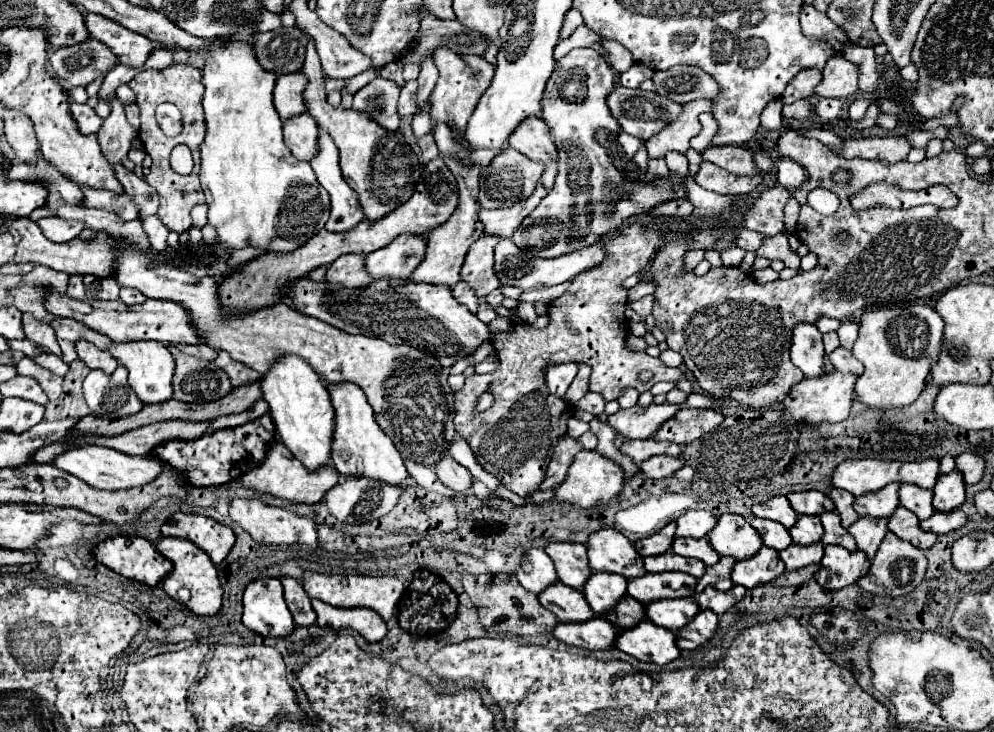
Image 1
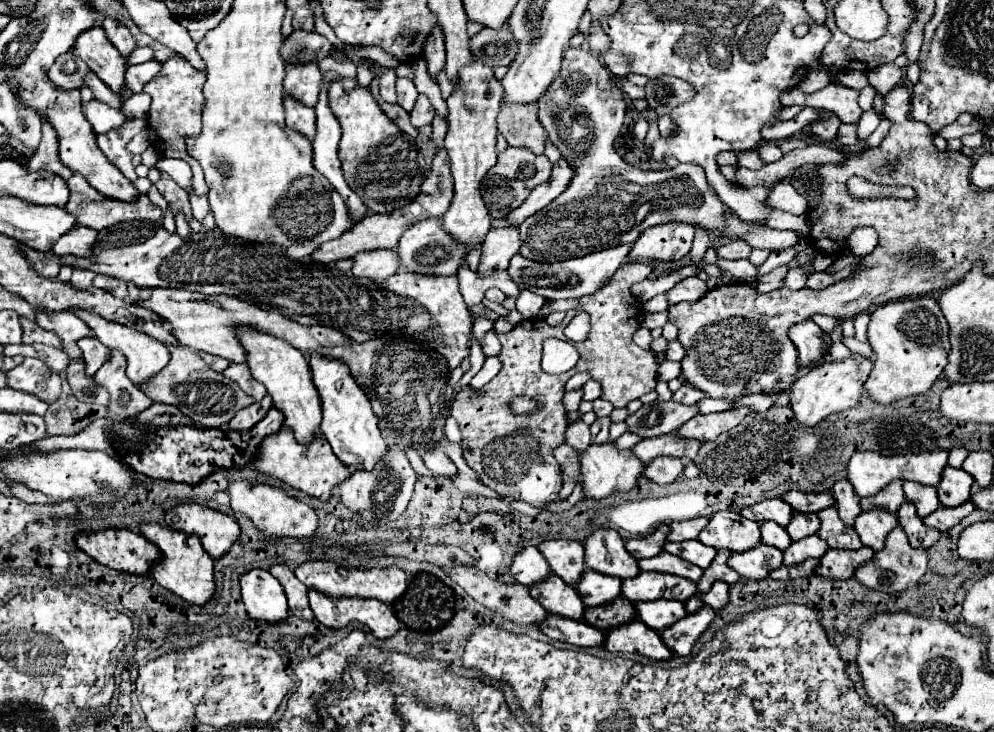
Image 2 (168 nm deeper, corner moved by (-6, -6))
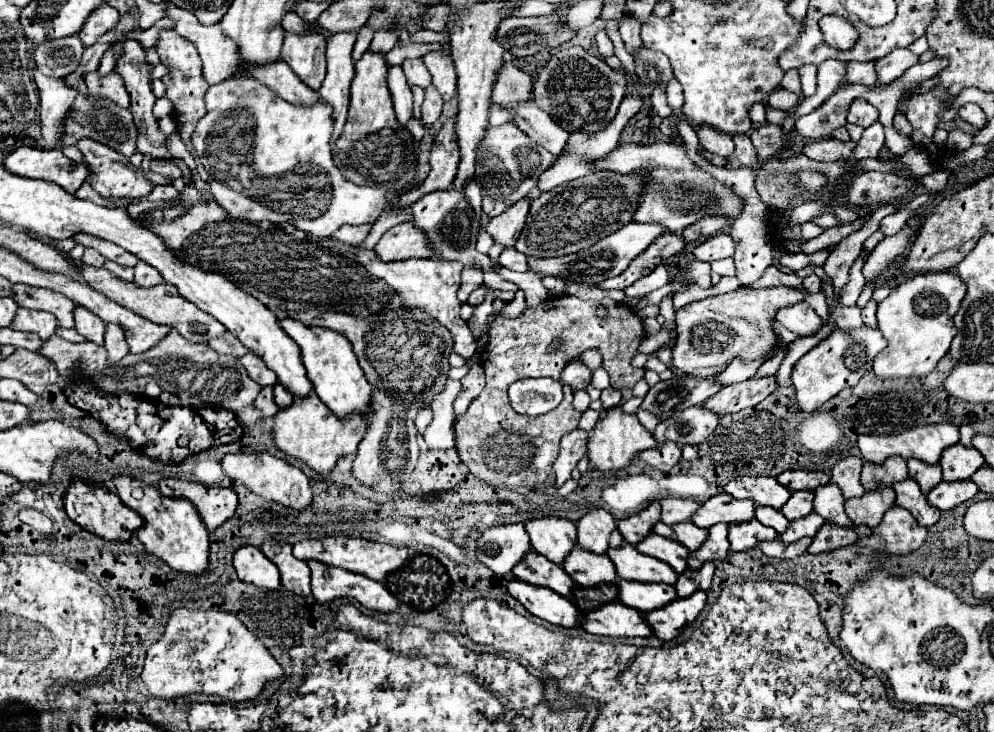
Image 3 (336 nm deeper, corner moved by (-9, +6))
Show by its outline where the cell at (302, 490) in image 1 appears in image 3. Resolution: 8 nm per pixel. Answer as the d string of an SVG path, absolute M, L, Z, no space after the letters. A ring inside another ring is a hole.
M314 391L302 399L296 399L290 407L280 409L274 419L276 445L284 453L308 463L318 473L328 473L336 465L338 457L356 453L356 447L368 427L368 415L350 415L350 419L338 419L334 413L330 413L330 409L318 399Z

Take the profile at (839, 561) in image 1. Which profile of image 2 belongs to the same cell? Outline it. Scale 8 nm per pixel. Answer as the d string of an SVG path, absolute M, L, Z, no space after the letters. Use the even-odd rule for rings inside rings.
M861 547L857 551L841 551L829 549L821 557L821 565L815 571L817 577L823 579L851 579L859 567L859 563L869 563L873 559L871 547Z

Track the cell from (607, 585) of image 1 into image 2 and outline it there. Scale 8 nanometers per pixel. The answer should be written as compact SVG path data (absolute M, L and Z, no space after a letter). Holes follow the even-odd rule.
M587 569L577 585L577 591L587 607L599 607L603 603L611 603L621 595L621 579L599 575L597 571Z

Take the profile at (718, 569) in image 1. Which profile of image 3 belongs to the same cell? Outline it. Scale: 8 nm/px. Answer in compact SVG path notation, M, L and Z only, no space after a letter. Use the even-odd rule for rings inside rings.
M716 523L714 527L708 529L708 537L702 543L702 547L698 547L698 551L690 553L688 567L696 569L696 567L702 567L702 563L706 563L706 561L712 561L714 565L722 565L722 561L726 559L728 549L730 549L728 525L726 523Z

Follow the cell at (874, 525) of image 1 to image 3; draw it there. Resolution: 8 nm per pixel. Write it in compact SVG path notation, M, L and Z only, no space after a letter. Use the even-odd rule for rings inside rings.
M878 487L874 491L866 491L862 497L848 499L844 503L844 511L854 525L868 525L874 529L882 515L894 505L896 493L892 487Z

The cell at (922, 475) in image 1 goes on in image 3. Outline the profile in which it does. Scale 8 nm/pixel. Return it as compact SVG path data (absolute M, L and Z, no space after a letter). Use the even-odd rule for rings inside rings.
M936 423L936 425L924 425L924 427L914 427L912 431L904 431L898 435L860 435L858 437L858 447L862 453L864 461L870 463L882 463L892 455L900 455L904 459L920 459L926 463L938 463L942 451L946 447L952 447L960 441L960 433L958 427L954 427L952 423Z

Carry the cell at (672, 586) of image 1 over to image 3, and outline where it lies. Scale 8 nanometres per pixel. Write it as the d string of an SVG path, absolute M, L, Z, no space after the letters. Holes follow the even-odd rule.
M624 543L622 547L606 551L610 561L616 567L620 579L628 581L644 581L644 583L668 583L674 585L678 575L670 569L670 565L660 559L642 555L634 545Z

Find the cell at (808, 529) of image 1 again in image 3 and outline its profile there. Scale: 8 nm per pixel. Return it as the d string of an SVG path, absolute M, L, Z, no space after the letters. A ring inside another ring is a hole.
M792 491L790 499L782 507L782 513L788 521L806 517L812 513L812 501L814 501L814 495L810 491Z

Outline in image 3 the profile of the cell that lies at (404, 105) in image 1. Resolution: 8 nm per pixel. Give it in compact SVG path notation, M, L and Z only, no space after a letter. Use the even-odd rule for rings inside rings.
M434 85L426 87L426 99L422 103L422 123L432 125L434 121L438 121L442 107L444 107L444 99L438 93L438 89Z

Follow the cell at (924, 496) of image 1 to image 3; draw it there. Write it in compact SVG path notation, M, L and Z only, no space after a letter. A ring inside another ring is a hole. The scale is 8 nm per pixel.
M910 459L908 469L910 469L910 477L918 481L924 495L928 495L942 481L942 471L938 463L930 465L930 463L922 463L920 459Z

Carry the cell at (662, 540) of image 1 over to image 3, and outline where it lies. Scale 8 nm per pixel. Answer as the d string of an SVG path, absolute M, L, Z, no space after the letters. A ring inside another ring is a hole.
M652 501L646 509L642 509L636 515L630 515L626 519L618 521L618 531L622 533L626 543L638 543L640 539L644 539L650 531L652 525L660 519L660 503Z

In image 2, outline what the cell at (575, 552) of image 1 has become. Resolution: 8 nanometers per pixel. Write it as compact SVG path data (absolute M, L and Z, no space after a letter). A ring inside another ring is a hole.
M545 541L539 545L539 551L545 555L551 571L567 585L575 587L575 583L579 583L585 571L585 549L579 541Z

